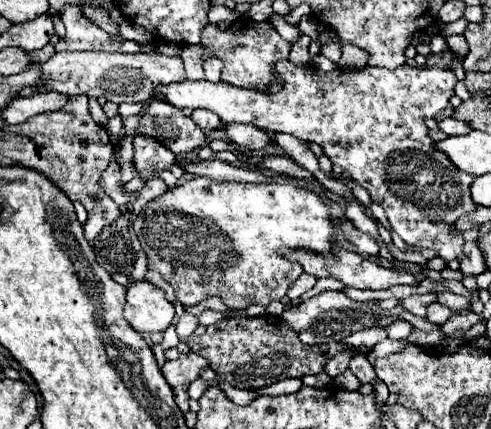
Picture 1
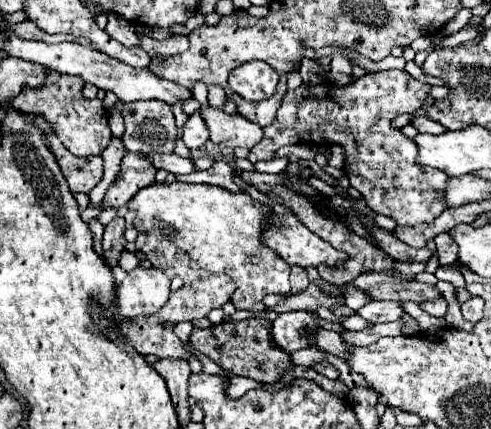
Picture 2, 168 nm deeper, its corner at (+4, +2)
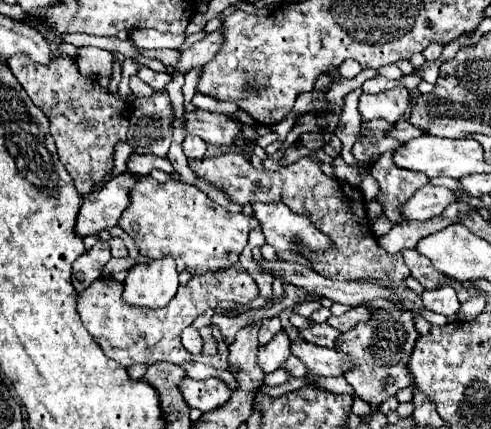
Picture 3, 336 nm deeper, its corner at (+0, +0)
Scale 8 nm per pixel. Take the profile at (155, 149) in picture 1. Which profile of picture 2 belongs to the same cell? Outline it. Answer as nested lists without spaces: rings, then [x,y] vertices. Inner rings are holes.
[[[126,153],[120,163],[118,177],[104,195],[102,209],[118,209],[120,205],[126,205],[142,187],[154,183],[154,175],[156,169],[146,161],[144,155]]]

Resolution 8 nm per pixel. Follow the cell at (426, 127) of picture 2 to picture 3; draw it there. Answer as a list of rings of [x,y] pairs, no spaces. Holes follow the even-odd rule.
[[[398,121],[396,129],[390,133],[390,137],[398,139],[398,141],[408,141],[408,139],[414,139],[420,135],[426,135],[426,133],[420,131],[418,127],[412,127],[412,123],[408,123],[408,121]]]

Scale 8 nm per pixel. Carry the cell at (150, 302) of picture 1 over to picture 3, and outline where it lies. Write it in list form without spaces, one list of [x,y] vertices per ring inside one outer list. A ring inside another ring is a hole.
[[[172,257],[134,265],[124,281],[124,303],[142,309],[168,305],[178,289],[178,271]]]

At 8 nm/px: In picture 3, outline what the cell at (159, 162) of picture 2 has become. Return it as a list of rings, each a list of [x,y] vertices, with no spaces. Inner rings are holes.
[[[130,155],[128,159],[128,171],[134,175],[150,175],[152,169],[160,169],[166,173],[174,173],[174,167],[170,165],[168,159],[160,159],[154,155]]]

